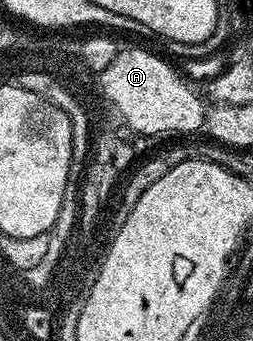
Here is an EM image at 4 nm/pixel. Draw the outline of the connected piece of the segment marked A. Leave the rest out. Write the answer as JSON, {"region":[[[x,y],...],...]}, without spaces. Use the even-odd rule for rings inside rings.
{"region":[[[132,47],[133,49],[122,48],[116,55],[115,59],[111,59],[111,67],[106,69],[99,74],[99,81],[101,81],[101,89],[105,92],[105,97],[114,105],[115,108],[121,112],[120,120],[130,125],[137,135],[143,135],[146,133],[147,136],[153,137],[156,133],[193,133],[196,129],[200,130],[205,123],[205,114],[207,112],[207,105],[204,100],[200,101],[199,98],[193,94],[193,89],[172,69],[170,62],[166,58],[157,56],[156,53],[150,53],[147,49],[142,49],[140,47]]]}

